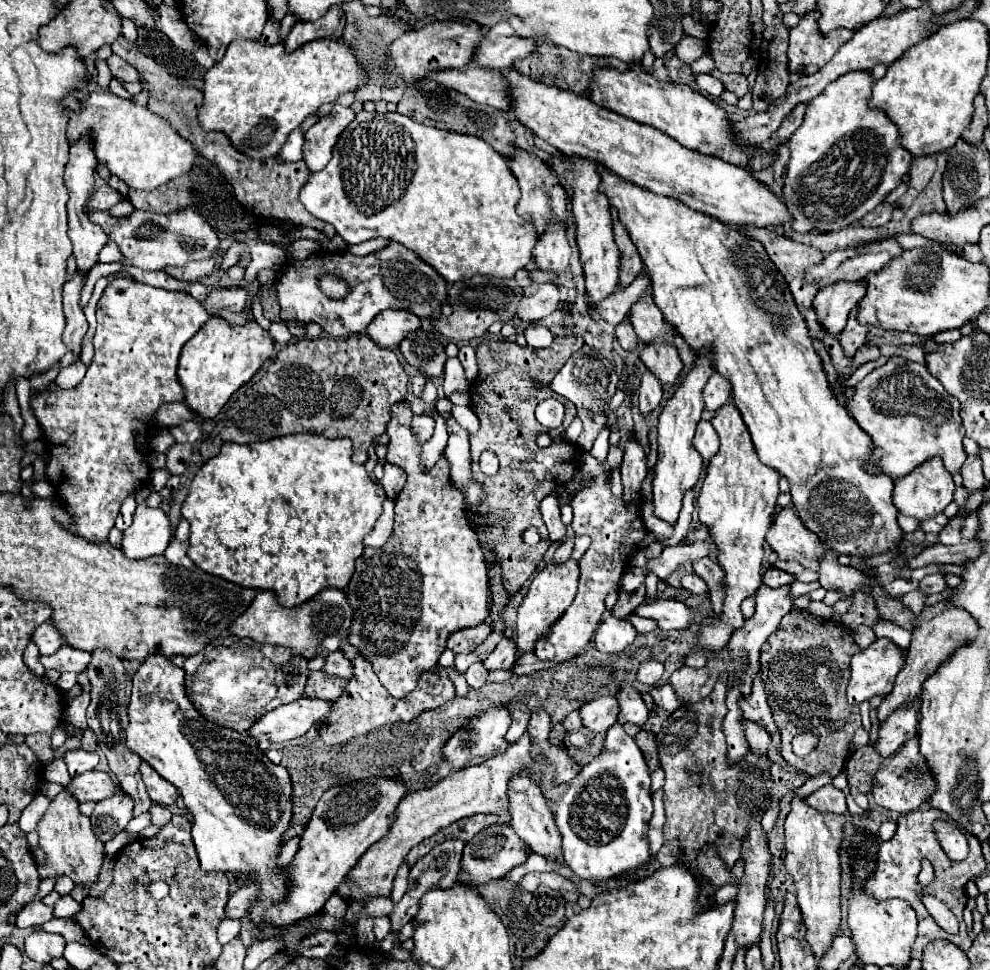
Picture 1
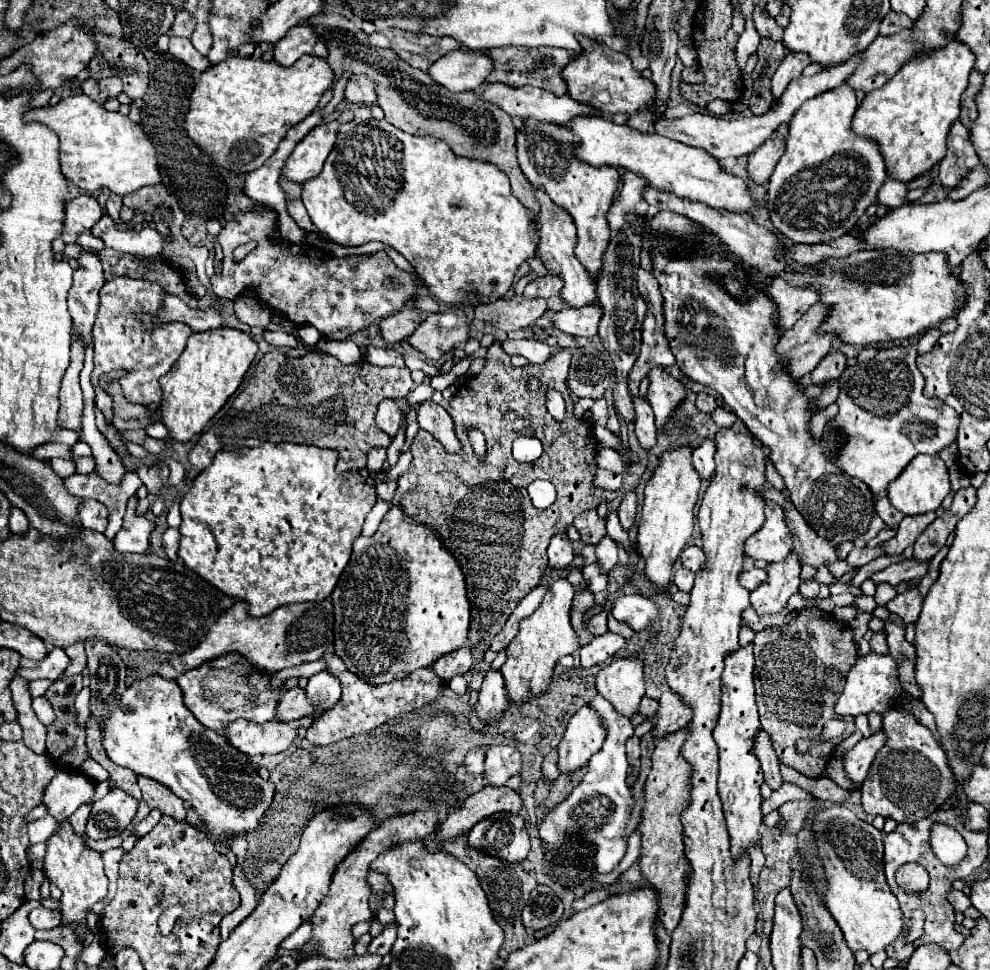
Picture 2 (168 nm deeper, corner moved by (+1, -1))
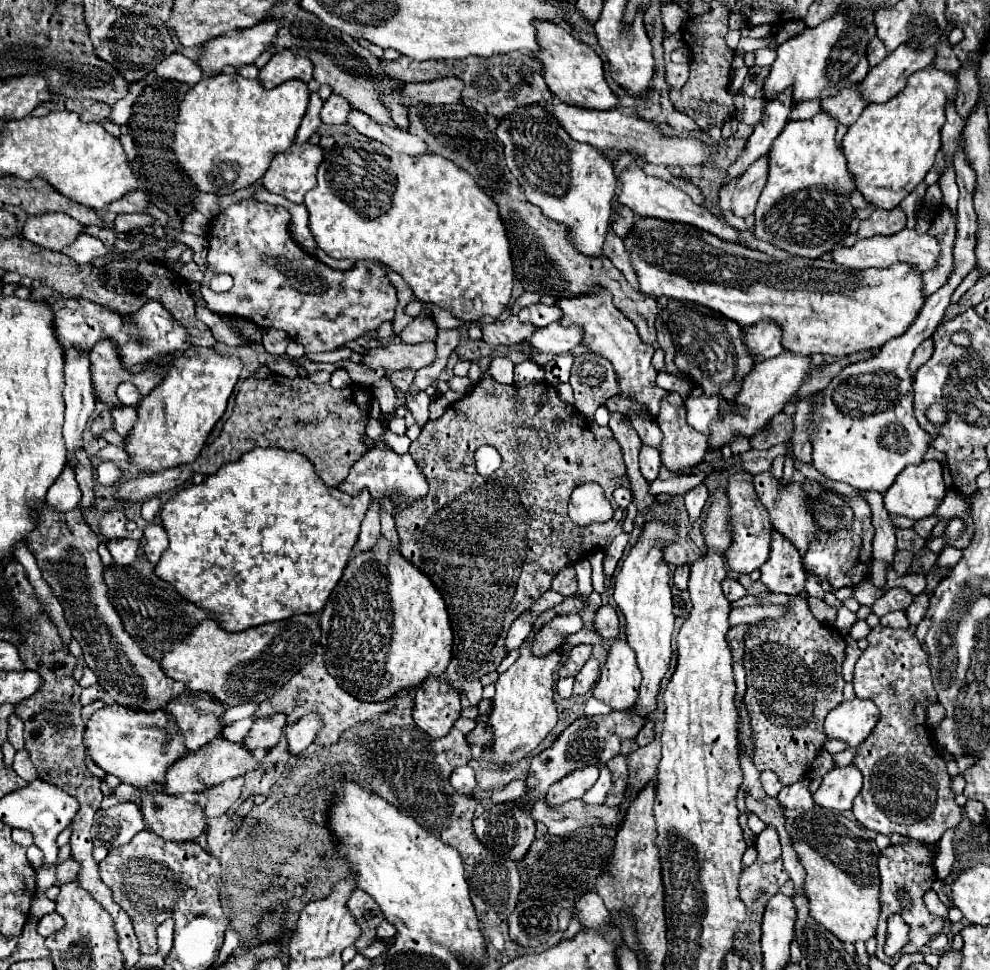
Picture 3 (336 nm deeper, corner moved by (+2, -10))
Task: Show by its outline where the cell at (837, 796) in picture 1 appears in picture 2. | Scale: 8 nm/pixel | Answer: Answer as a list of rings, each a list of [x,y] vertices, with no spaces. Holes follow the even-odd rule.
[[[809,799],[809,801],[789,801],[783,803],[779,807],[779,815],[781,821],[777,823],[777,829],[781,829],[781,833],[791,833],[791,831],[801,831],[805,817],[815,809],[817,799]]]

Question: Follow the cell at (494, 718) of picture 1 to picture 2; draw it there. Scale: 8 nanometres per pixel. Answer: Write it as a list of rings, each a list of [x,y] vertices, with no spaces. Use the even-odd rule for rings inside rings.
[[[481,747],[477,749],[471,749],[467,755],[465,755],[465,767],[469,773],[473,775],[481,775],[483,773],[483,761],[485,761],[485,751]]]

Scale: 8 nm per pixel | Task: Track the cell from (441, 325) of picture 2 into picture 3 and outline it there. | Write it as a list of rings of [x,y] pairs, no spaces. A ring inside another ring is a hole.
[[[392,342],[388,346],[370,348],[364,356],[364,364],[370,368],[386,368],[386,370],[420,370],[430,366],[436,360],[436,342],[422,344],[404,344]]]

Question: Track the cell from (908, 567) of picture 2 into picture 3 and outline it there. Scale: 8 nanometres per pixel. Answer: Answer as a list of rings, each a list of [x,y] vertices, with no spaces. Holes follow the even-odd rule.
[[[860,582],[858,586],[856,586],[856,592],[854,592],[854,598],[860,602],[860,604],[864,604],[864,606],[872,606],[882,594],[886,594],[886,590],[884,588],[878,588],[878,586],[874,586],[872,582]]]

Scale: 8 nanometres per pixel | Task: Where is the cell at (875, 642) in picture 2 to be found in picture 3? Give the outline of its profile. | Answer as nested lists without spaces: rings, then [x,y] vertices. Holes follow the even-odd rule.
[[[876,626],[868,634],[868,648],[862,652],[854,668],[854,690],[858,698],[870,698],[880,710],[880,720],[866,738],[854,756],[854,764],[864,776],[864,786],[854,798],[852,812],[856,820],[880,834],[902,834],[914,840],[924,840],[936,844],[948,828],[954,828],[962,820],[962,808],[954,800],[950,790],[950,774],[946,772],[946,762],[930,744],[930,734],[924,720],[924,710],[928,700],[936,700],[932,676],[928,668],[928,656],[920,648],[920,642],[914,638],[912,630],[890,630],[886,626]]]

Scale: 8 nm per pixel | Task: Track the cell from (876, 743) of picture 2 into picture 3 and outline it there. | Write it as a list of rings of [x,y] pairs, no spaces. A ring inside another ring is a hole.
[[[848,764],[830,770],[824,776],[818,792],[814,792],[812,796],[818,806],[844,812],[852,808],[852,800],[860,790],[862,790],[862,772],[854,764]]]

